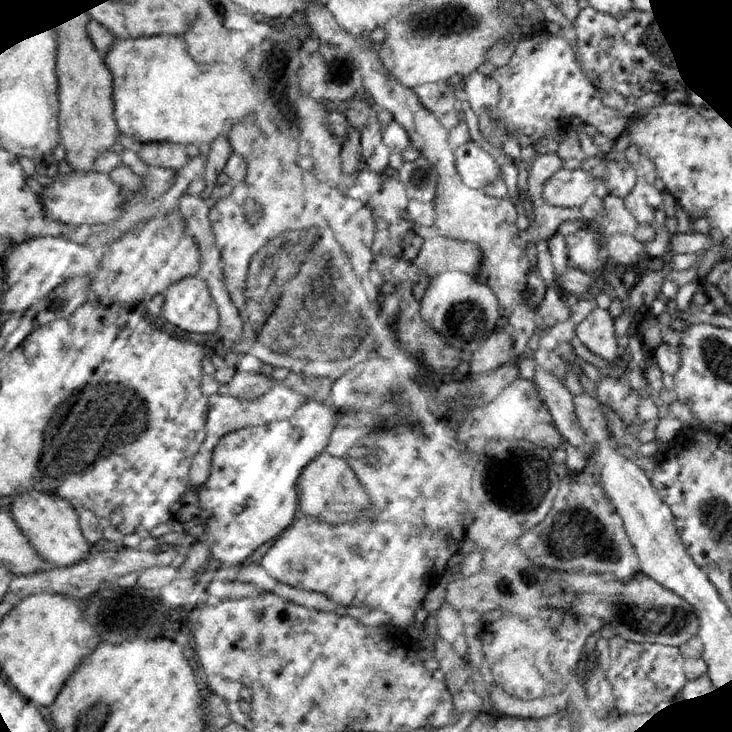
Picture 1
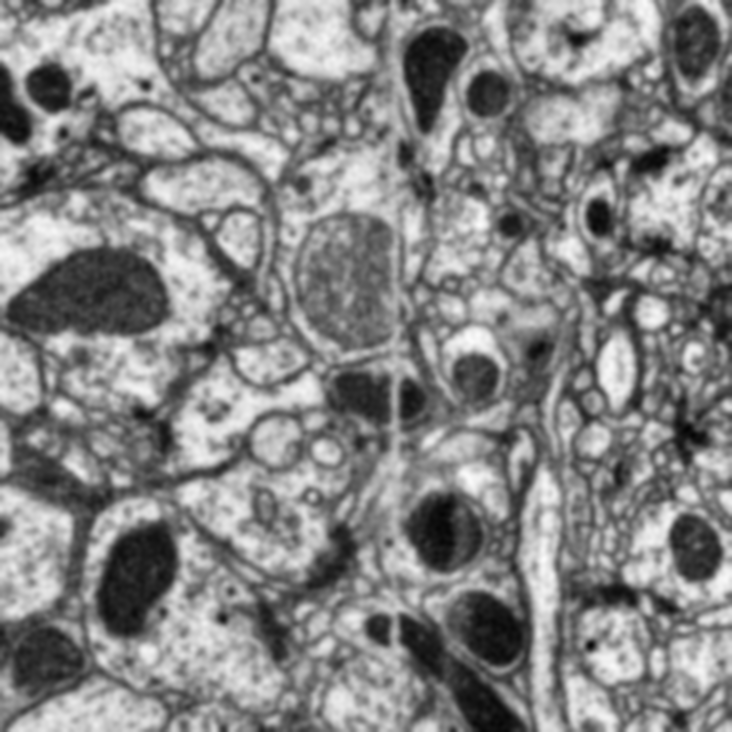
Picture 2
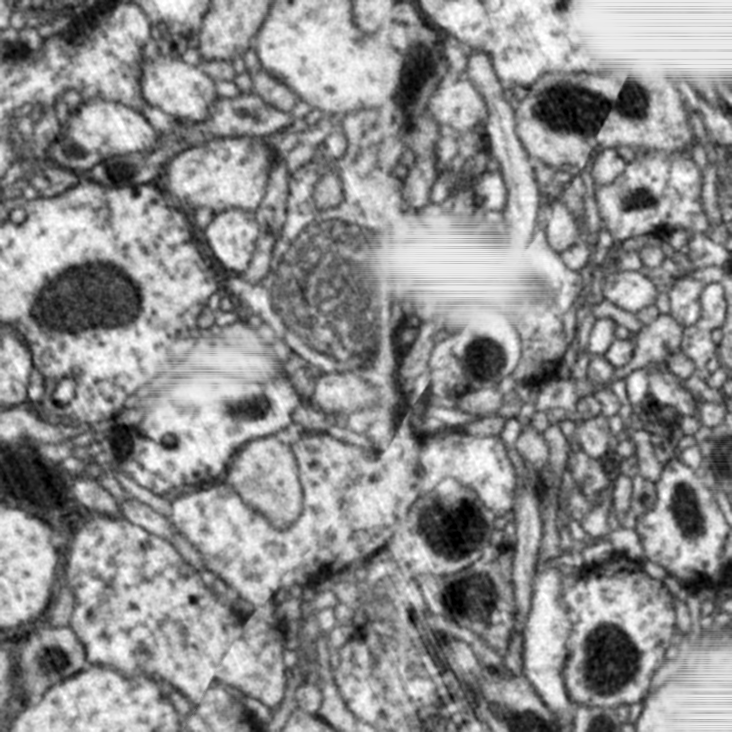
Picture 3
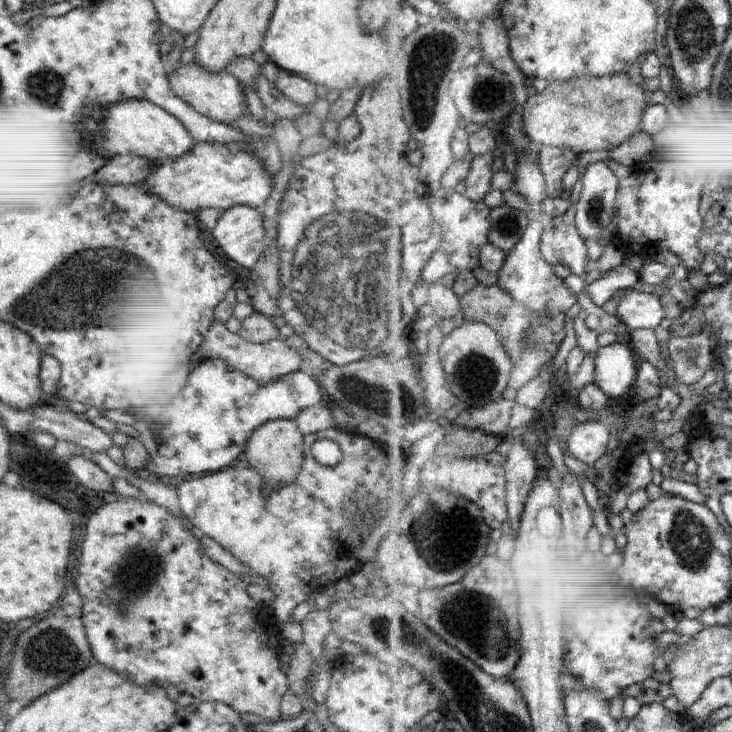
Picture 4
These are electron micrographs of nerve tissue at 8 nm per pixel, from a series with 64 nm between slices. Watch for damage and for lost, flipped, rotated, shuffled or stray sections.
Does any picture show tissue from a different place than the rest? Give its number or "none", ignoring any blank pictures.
none

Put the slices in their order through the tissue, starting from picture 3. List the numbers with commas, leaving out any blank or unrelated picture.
3, 1, 4, 2

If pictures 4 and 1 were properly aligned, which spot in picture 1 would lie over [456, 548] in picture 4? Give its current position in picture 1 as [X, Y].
[532, 483]

